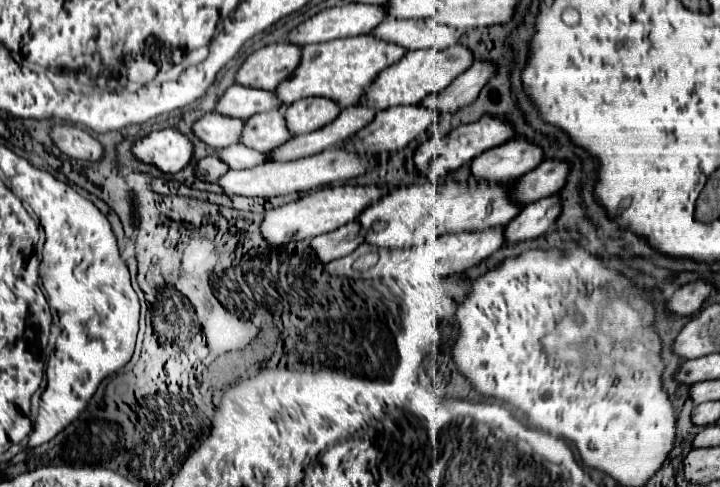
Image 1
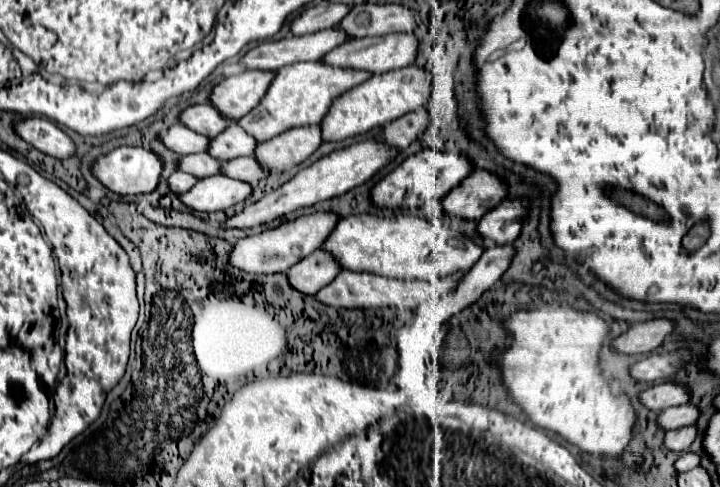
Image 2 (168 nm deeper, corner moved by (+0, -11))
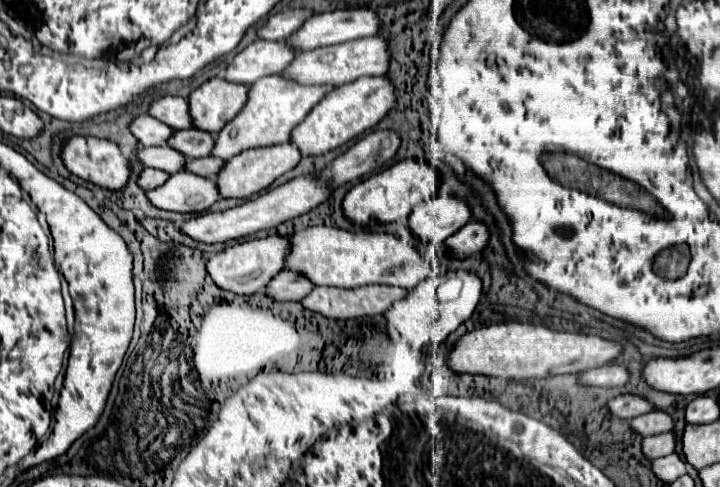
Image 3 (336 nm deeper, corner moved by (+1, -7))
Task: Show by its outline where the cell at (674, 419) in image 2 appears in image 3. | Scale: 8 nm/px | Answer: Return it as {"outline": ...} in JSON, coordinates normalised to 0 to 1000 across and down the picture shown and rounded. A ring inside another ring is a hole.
{"outline":[[[903,844],[903,848],[894,848],[889,856],[881,856],[875,864],[875,881],[883,885],[886,893],[892,897],[900,897],[900,893],[914,893],[914,889],[925,889],[936,877],[936,864],[931,852],[925,852],[922,844]]]}

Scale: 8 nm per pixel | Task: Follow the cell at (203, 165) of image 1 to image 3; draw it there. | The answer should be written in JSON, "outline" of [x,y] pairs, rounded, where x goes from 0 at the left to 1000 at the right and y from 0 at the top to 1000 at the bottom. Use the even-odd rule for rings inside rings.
{"outline":[[[200,347],[192,363],[192,384],[197,388],[214,388],[219,380],[225,380],[228,372],[233,368],[233,355],[231,351],[222,351],[222,347]]]}

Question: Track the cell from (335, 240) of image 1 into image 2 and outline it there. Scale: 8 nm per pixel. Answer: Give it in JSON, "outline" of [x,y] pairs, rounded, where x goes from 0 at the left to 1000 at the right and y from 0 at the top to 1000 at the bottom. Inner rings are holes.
{"outline":[[[440,511],[401,552],[401,581],[424,606],[438,606],[446,589],[460,581],[471,556],[474,548],[468,528],[457,515]]]}

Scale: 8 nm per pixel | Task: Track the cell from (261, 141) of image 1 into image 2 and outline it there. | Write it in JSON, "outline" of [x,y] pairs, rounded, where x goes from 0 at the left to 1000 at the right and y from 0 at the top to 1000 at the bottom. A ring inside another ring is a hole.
{"outline":[[[321,257],[315,261],[315,269],[310,269],[310,277],[301,277],[299,285],[293,285],[293,318],[299,318],[304,331],[321,331],[329,322],[340,322],[340,318],[351,318],[357,306],[357,290],[349,273],[338,269],[338,261],[332,257]]]}

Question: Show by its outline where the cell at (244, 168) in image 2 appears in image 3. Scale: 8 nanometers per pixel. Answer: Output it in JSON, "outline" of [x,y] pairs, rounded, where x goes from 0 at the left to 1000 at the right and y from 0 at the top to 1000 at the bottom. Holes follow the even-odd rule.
{"outline":[[[297,322],[258,326],[256,351],[264,351],[264,355],[278,359],[278,363],[286,363],[286,368],[297,368],[297,359],[303,355],[303,343],[306,339],[308,339],[308,326],[297,326]]]}

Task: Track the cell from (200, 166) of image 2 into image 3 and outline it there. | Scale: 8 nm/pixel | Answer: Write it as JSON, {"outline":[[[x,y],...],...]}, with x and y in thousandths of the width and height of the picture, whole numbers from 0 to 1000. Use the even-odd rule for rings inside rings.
{"outline":[[[214,298],[214,302],[192,302],[189,322],[194,326],[194,335],[200,343],[214,343],[214,347],[225,347],[231,355],[244,355],[253,351],[253,335],[256,322],[247,318],[247,310],[231,302],[231,298]]]}

